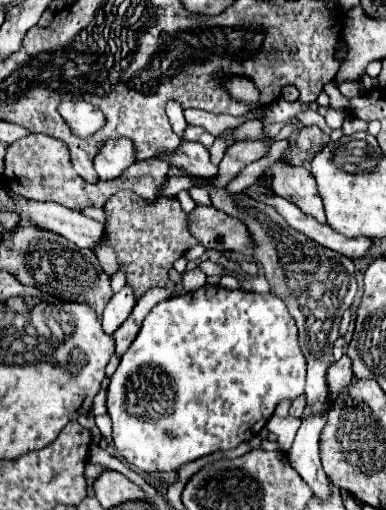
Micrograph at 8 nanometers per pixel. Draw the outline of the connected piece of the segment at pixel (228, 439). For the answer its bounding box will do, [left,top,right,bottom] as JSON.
[108,285,306,473]

